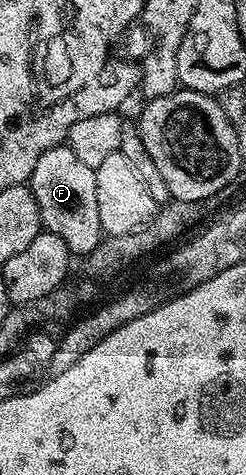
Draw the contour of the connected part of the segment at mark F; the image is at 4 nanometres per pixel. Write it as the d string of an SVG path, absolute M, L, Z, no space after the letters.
M62 143L39 155L39 163L35 163L35 171L29 176L27 184L35 195L42 226L48 232L59 235L70 254L93 254L103 239L94 169L87 167L67 144Z

